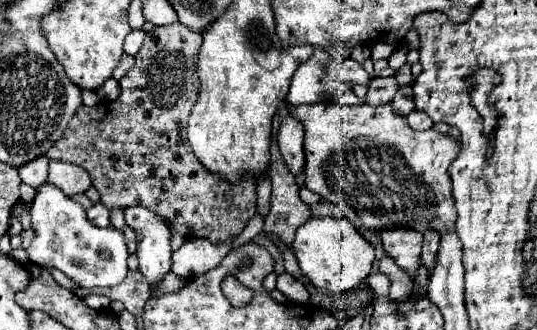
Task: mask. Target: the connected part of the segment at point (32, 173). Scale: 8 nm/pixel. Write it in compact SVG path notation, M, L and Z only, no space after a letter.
M39 156L35 160L29 160L25 164L21 164L17 168L21 180L33 188L37 188L39 184L43 184L47 180L47 168L49 168L49 158L47 156Z

